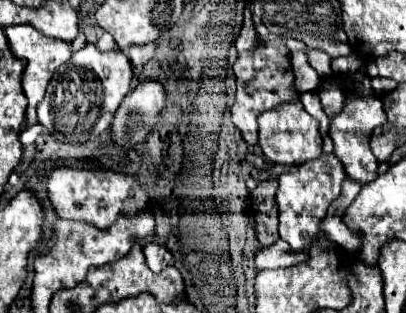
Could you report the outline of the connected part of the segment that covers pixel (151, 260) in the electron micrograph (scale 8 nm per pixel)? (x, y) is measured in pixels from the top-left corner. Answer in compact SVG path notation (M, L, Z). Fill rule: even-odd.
M146 244L144 254L146 254L146 262L148 262L152 272L160 272L162 268L166 268L172 262L172 254L170 254L170 250L166 246Z

